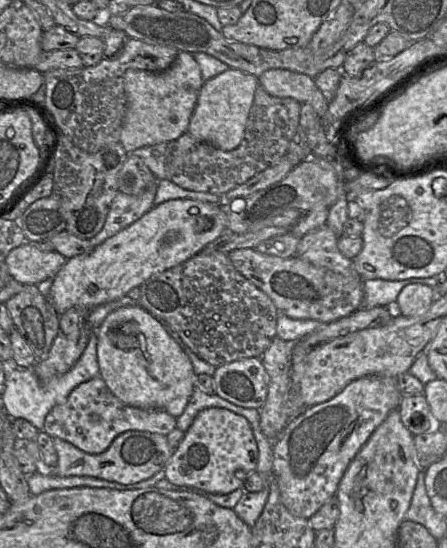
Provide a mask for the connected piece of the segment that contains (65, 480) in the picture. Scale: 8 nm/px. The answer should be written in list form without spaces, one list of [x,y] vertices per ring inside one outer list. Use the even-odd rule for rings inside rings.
[[[160,470],[151,477],[142,481],[131,484],[120,484],[118,482],[89,476],[57,476],[54,474],[42,474],[39,471],[36,471],[30,475],[27,475],[27,484],[31,496],[36,496],[52,489],[64,489],[83,486],[115,490],[139,489],[154,486],[157,481],[164,478],[165,473],[163,470]]]

